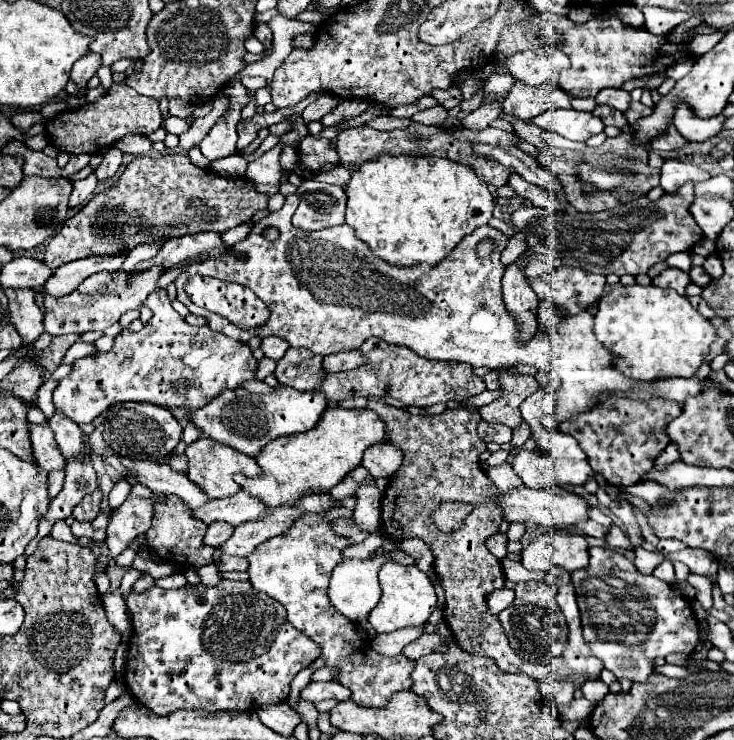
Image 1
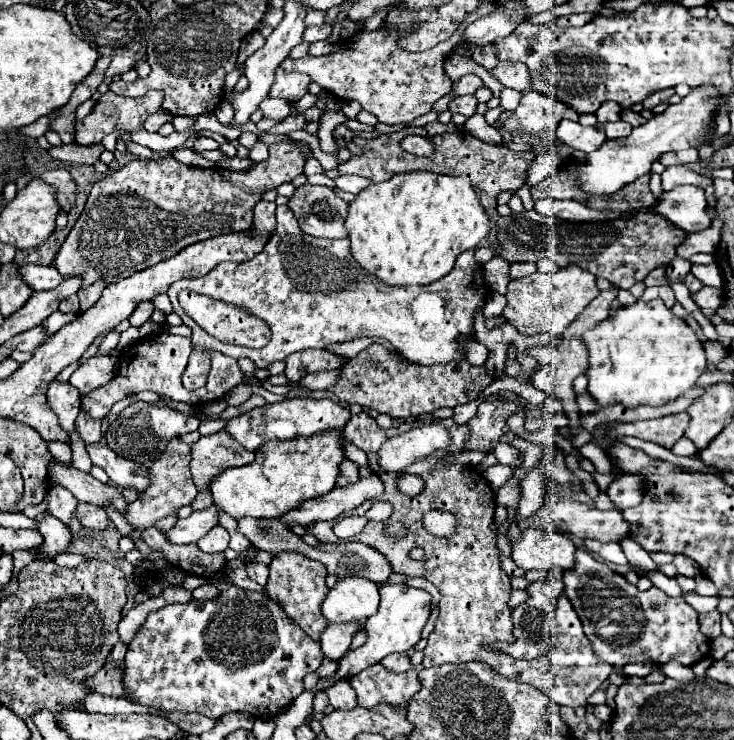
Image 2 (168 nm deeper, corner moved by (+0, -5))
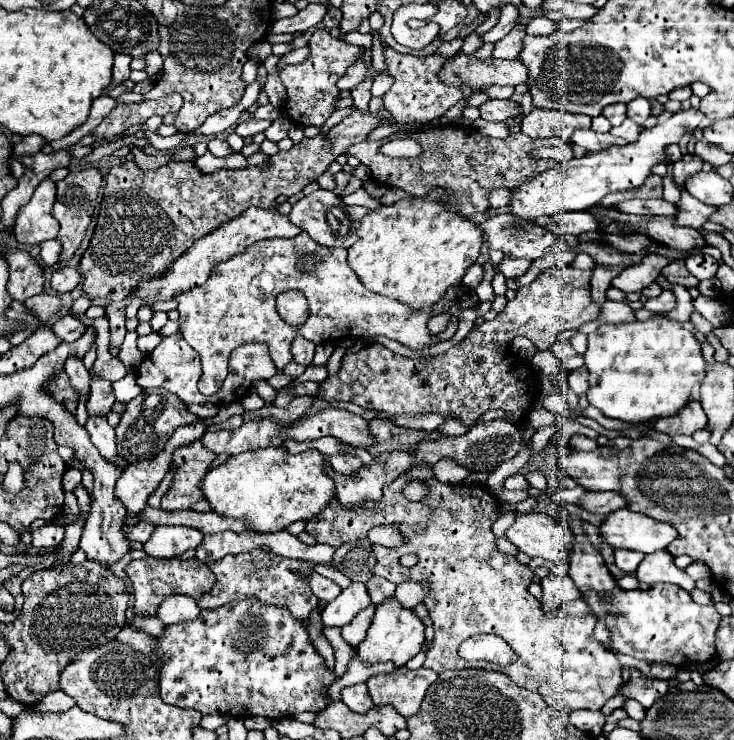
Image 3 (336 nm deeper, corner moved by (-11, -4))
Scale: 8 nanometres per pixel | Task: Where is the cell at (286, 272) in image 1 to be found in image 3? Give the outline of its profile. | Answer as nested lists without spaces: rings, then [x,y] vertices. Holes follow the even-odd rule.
[[[303,231],[293,239],[253,243],[247,251],[227,261],[219,261],[203,285],[179,293],[175,301],[179,303],[179,333],[199,353],[203,363],[199,391],[203,395],[213,395],[221,389],[229,373],[229,353],[243,343],[265,343],[277,369],[283,369],[293,361],[291,343],[295,335],[321,343],[341,335],[365,337],[365,333],[369,333],[395,339],[421,351],[435,343],[435,337],[427,329],[431,311],[449,311],[451,315],[461,313],[455,303],[455,291],[457,287],[451,287],[447,295],[427,311],[413,311],[401,301],[367,291],[355,271],[347,265],[345,249],[321,247]],[[289,289],[301,291],[309,301],[309,319],[299,329],[287,325],[275,309],[275,297]]]

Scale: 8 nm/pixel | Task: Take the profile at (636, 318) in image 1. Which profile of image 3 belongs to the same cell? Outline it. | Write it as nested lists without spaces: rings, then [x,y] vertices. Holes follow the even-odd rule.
[[[655,317],[645,323],[635,321],[627,325],[603,325],[595,333],[589,333],[589,349],[583,357],[589,371],[589,405],[597,407],[609,419],[621,419],[627,423],[653,423],[659,417],[675,415],[689,401],[693,387],[697,387],[705,377],[701,343],[691,331],[685,331],[681,323],[663,317]]]

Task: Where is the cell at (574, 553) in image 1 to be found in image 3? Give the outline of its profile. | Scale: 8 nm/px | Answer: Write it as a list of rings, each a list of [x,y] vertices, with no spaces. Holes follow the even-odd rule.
[[[517,513],[515,523],[505,531],[505,537],[529,557],[547,561],[565,559],[573,543],[571,531],[545,513]]]

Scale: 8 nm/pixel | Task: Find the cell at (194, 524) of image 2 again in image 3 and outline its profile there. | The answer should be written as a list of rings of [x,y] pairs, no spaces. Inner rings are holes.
[[[159,525],[143,551],[153,559],[173,559],[189,549],[197,549],[203,541],[203,533],[193,527],[165,527]]]

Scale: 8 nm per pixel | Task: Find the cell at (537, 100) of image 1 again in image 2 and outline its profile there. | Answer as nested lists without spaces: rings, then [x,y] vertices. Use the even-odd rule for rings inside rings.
[[[524,92],[514,114],[504,122],[508,130],[528,130],[546,132],[554,128],[560,120],[578,120],[578,112],[568,108],[568,104],[558,104],[550,96],[540,96],[540,92]]]

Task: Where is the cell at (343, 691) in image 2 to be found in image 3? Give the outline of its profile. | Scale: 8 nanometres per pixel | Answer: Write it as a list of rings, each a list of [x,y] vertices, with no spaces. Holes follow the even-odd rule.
[[[365,683],[345,687],[341,691],[341,701],[355,713],[367,713],[373,707],[373,699],[371,699],[369,689],[367,689]]]

